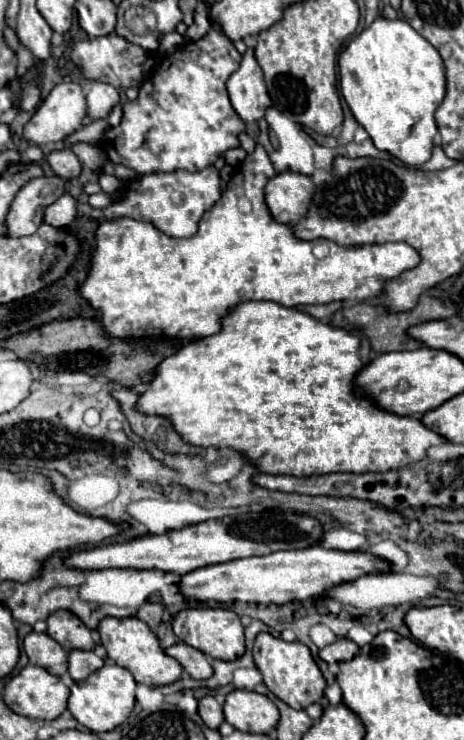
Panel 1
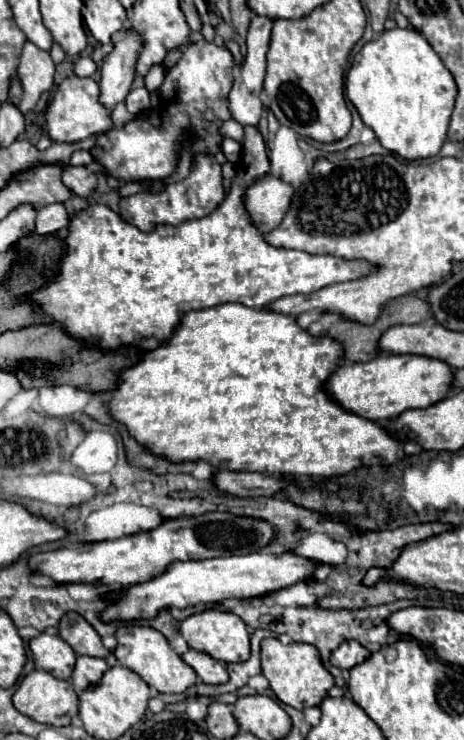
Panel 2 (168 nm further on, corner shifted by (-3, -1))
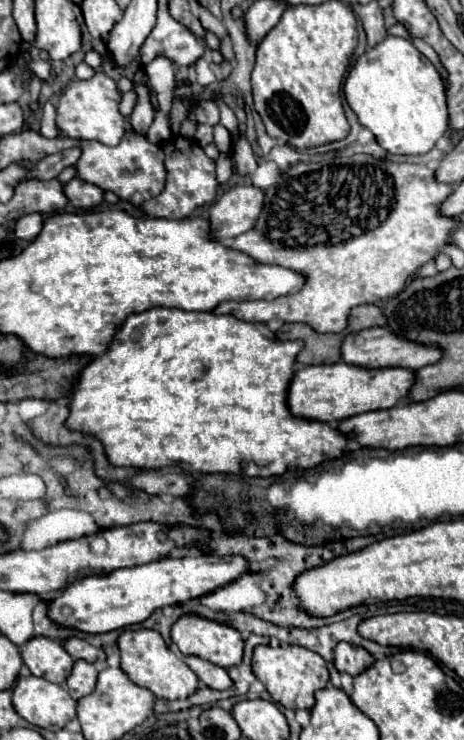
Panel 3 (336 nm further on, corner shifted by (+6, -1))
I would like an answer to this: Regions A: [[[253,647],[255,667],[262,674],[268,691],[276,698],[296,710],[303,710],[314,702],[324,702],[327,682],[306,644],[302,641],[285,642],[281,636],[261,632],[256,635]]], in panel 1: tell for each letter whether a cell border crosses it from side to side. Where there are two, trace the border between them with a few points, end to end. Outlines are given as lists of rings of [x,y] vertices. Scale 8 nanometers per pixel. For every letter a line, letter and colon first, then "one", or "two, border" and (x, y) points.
A: one

